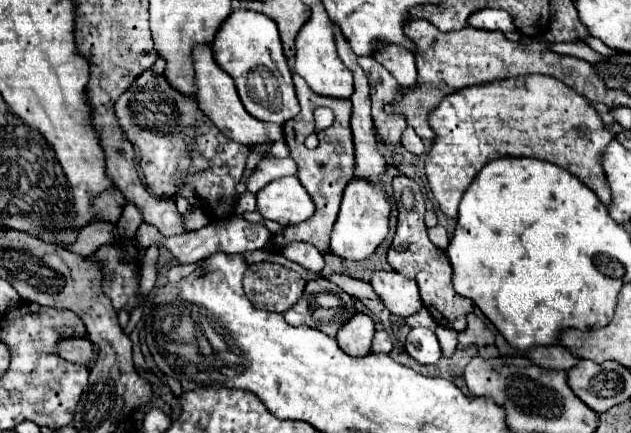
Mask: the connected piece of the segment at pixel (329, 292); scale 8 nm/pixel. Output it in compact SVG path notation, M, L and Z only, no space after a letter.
M316 278L316 280L308 280L306 282L306 290L302 294L302 298L290 308L284 312L284 320L292 326L310 326L310 328L318 328L320 332L328 334L328 336L336 336L338 328L352 316L358 312L358 306L356 306L356 298L352 298L350 294L346 294L340 286L336 286L334 282L330 280L324 280L324 278Z

